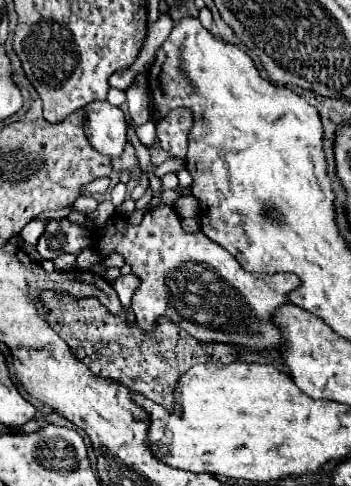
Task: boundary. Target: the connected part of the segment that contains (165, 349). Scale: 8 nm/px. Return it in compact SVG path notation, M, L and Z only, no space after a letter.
M40 293L40 303L46 311L48 323L60 333L70 349L84 361L92 373L122 381L130 391L142 393L146 399L174 411L174 385L178 377L194 363L232 363L236 361L236 349L224 343L200 343L192 335L184 333L176 323L166 317L158 321L152 335L142 333L138 327L126 325L126 311L112 315L94 297L68 297L68 293Z

